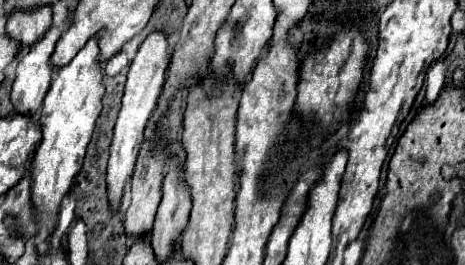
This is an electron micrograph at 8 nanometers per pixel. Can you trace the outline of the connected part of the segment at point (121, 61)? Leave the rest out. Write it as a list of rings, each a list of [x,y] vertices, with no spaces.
[[[120,51],[120,53],[116,53],[116,55],[108,61],[104,73],[106,73],[106,75],[118,75],[126,65],[128,65],[128,57],[126,57],[124,51]]]

